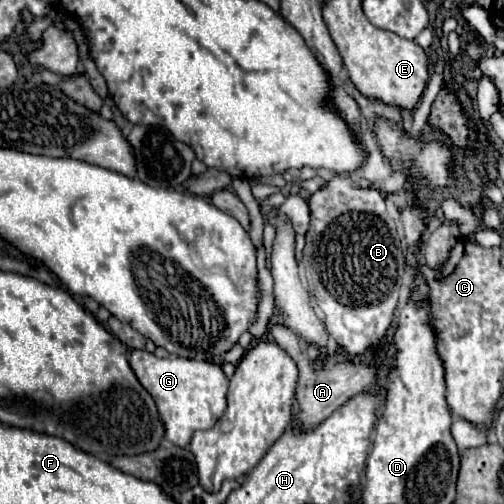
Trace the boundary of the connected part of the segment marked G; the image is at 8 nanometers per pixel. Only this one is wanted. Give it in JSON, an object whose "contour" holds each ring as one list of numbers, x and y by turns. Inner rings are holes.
{"contour":[[131,350,129,364,139,384,153,396,165,424,165,438,173,444,187,446,193,432,211,428,223,416,229,380,219,364,181,356,157,358,147,350]]}

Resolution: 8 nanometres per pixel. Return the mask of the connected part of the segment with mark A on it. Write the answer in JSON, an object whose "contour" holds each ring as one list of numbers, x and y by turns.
{"contour":[[271,324,271,336,275,338,275,342,285,348,289,352,289,356,295,360,297,368,299,368,299,382,297,382,297,412,295,412,295,424,293,426,301,426,305,430,311,430,315,426,319,426,325,418,329,418,339,406,343,406,349,398,353,398,355,394,363,392,365,388,375,384,375,370,365,364,365,362,337,362,331,364,331,370,327,368,313,368,311,360,307,358,307,354,303,352,299,338,283,324]]}

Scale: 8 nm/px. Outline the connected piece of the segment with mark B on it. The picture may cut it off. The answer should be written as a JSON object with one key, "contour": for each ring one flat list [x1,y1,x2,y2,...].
{"contour":[[361,170,349,174,333,172,325,186,309,196,307,204,311,210,311,222,305,234,305,250,301,262,311,296,323,312,323,326,327,334,339,344,339,348,349,356,363,356,381,344,399,302,399,290,405,274,401,238,397,234,393,218,385,208,381,192,373,188,373,182,367,180]]}

